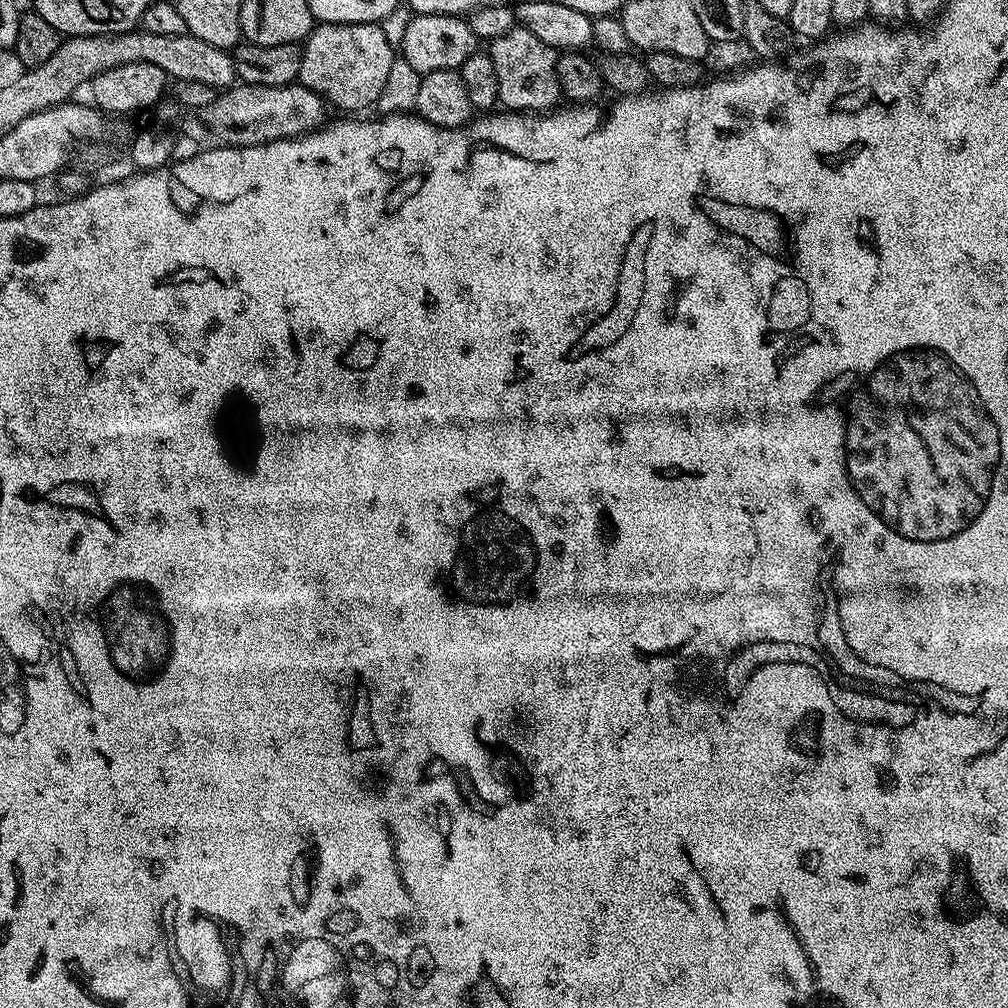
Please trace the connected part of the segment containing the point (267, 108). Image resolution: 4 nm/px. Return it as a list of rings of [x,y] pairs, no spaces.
[[[240,82],[217,94],[214,102],[202,109],[202,116],[205,126],[220,139],[217,141],[221,145],[245,148],[275,140],[295,140],[323,128],[324,108],[326,101],[299,82],[281,88]]]

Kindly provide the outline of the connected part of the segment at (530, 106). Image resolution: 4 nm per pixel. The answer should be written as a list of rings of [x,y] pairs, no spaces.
[[[517,26],[490,41],[486,51],[494,62],[494,71],[498,74],[500,104],[505,109],[543,114],[553,111],[561,103],[562,93],[556,65],[558,52],[557,49],[546,46],[542,38],[534,38],[530,30]]]

